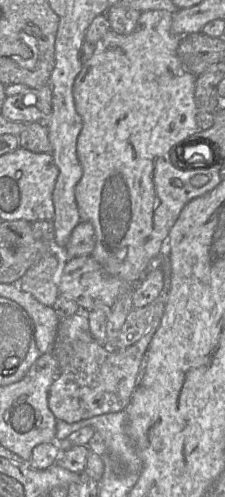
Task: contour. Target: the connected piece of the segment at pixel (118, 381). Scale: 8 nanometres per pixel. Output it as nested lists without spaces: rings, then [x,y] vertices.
[[[164,297],[155,301],[157,305],[149,329],[138,342],[125,349],[111,351],[99,345],[90,332],[87,314],[79,313],[60,320],[50,353],[58,362],[59,376],[50,388],[48,399],[57,420],[75,423],[126,409],[143,372],[145,354],[164,314]]]

